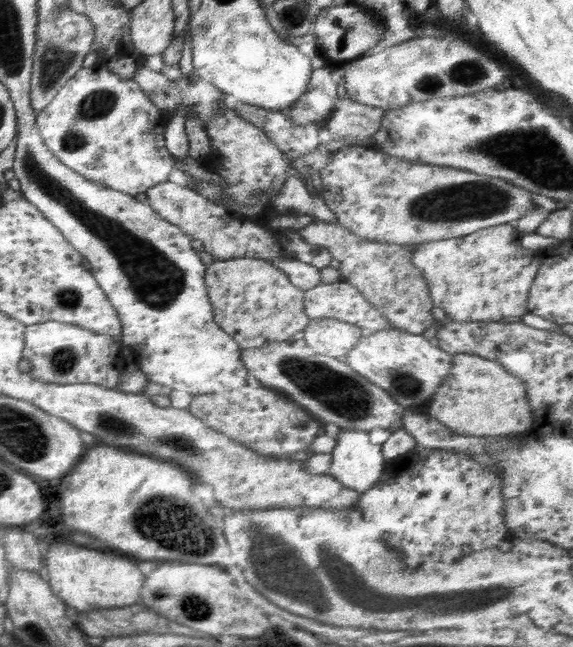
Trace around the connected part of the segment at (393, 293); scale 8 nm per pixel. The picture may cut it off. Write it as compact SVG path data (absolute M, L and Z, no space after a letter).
M318 221L298 231L301 239L308 244L327 248L333 258L340 262L340 280L354 286L358 293L366 297L366 302L370 302L395 328L410 334L421 334L426 327L437 321L430 313L436 307L432 305L424 275L411 263L414 245L366 240L352 234L339 222Z

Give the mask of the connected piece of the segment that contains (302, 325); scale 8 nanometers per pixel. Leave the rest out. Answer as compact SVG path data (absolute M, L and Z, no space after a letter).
M215 258L205 270L205 286L214 310L214 322L234 338L240 349L262 348L268 344L286 342L300 336L311 321L304 311L305 292L290 283L288 276L270 261L250 258Z

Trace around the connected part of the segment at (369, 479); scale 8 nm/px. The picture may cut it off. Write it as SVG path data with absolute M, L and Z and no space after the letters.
M340 429L338 440L336 440L336 445L331 452L331 465L328 472L338 482L348 488L357 490L359 493L366 492L380 480L381 474L386 472L388 466L389 464L383 457L381 446L370 443L368 432Z

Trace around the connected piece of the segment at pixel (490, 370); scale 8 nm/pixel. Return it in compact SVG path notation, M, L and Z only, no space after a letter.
M455 354L449 375L441 382L433 396L418 410L446 425L452 432L476 437L526 435L533 425L533 410L527 399L527 388L523 380L510 374L498 362L474 354Z

